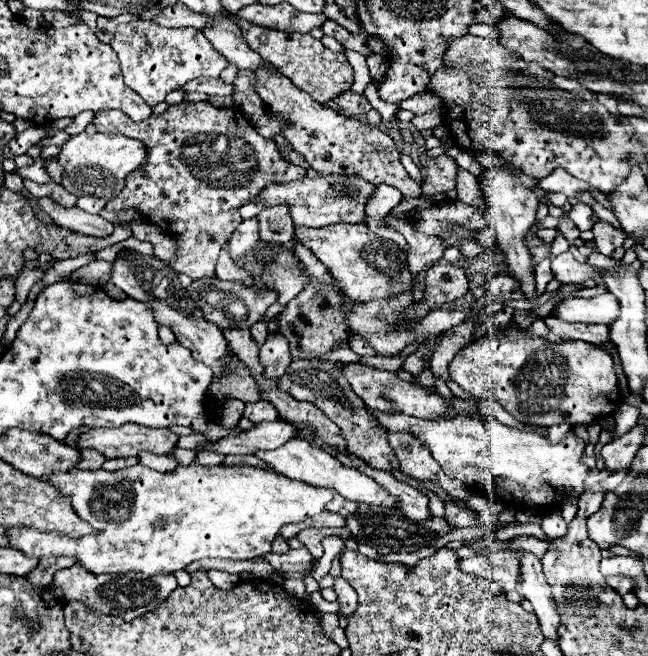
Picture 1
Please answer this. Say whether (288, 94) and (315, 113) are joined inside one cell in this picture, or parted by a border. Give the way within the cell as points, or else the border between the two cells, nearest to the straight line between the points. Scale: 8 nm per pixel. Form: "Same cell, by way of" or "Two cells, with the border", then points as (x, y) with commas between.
Same cell, by way of (305, 104)

